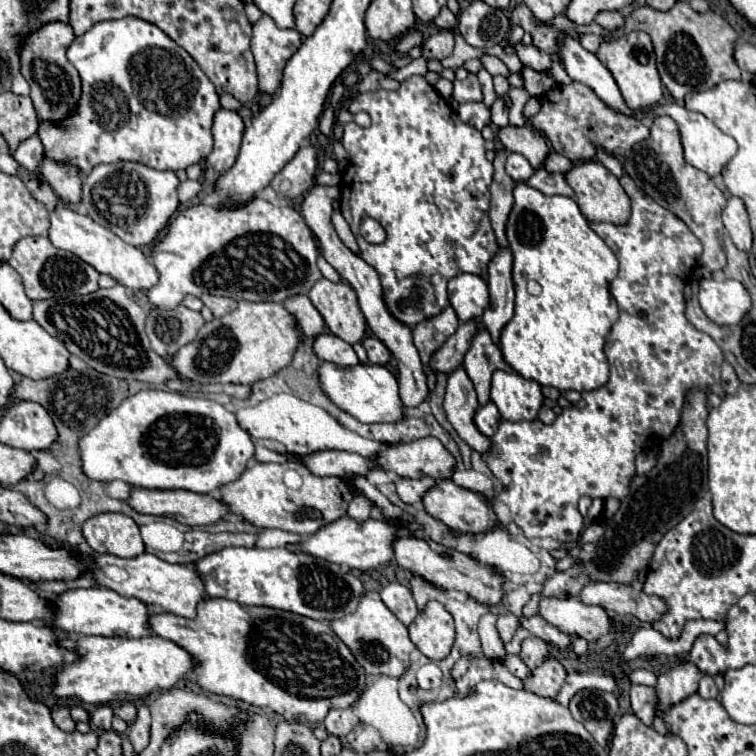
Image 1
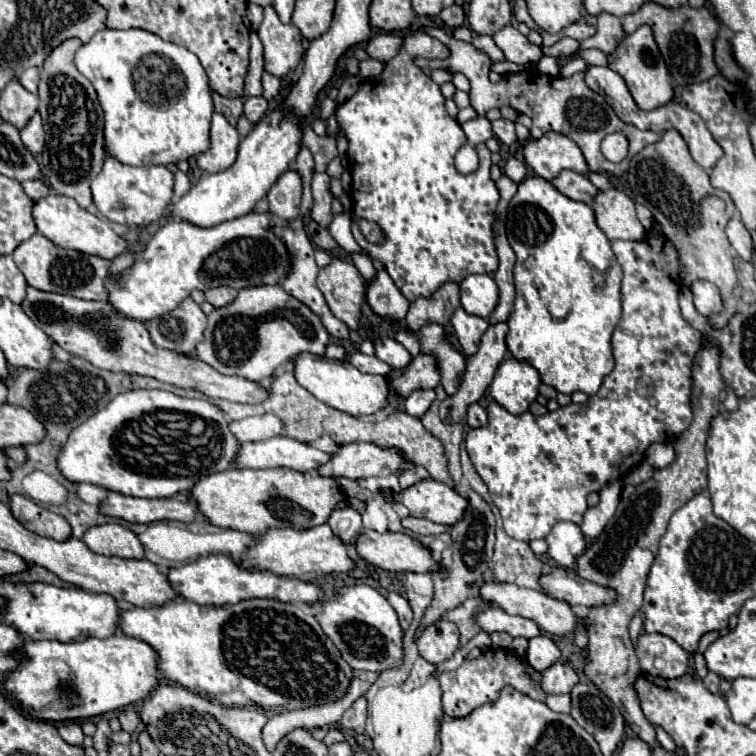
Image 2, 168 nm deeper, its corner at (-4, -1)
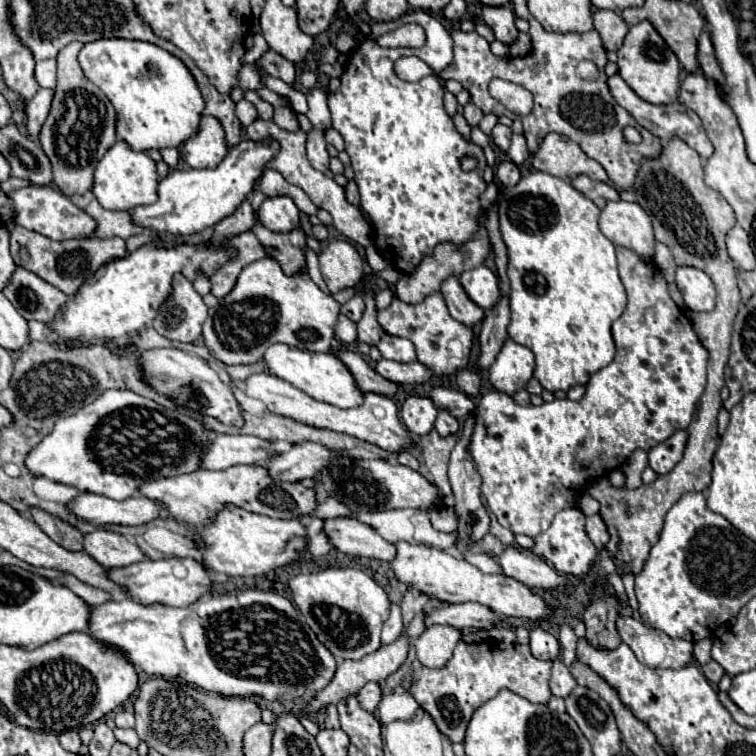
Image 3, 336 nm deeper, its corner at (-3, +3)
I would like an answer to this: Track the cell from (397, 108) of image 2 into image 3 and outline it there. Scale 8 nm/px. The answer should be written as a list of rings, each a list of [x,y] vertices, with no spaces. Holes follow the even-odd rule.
[[[408,11],[396,21],[374,23],[370,35],[358,43],[356,49],[348,53],[348,63],[344,65],[344,73],[340,77],[340,89],[328,95],[328,109],[332,113],[332,127],[342,135],[346,143],[346,153],[350,155],[354,181],[360,191],[362,207],[372,217],[374,223],[374,245],[380,255],[394,265],[400,273],[410,275],[414,267],[422,261],[422,255],[428,255],[438,243],[452,241],[464,243],[472,239],[478,231],[478,213],[482,211],[478,195],[486,189],[482,179],[486,159],[480,147],[474,143],[466,143],[462,135],[456,131],[452,119],[442,107],[444,87],[438,77],[438,71],[452,63],[452,37],[444,29],[440,21],[436,21],[426,11]],[[406,23],[418,23],[426,31],[426,45],[420,49],[384,49],[376,43],[382,33],[394,31]],[[404,55],[416,55],[422,59],[434,75],[422,77],[416,83],[400,81],[394,73],[394,61]],[[464,157],[474,157],[478,161],[476,169],[464,171],[460,161]]]

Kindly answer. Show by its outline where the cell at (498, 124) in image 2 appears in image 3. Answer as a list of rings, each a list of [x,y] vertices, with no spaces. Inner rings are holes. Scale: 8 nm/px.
[[[496,125],[494,127],[494,131],[492,131],[492,143],[500,149],[500,151],[508,151],[508,147],[510,147],[510,137],[512,137],[512,131],[510,131],[510,127],[506,127],[506,125]]]

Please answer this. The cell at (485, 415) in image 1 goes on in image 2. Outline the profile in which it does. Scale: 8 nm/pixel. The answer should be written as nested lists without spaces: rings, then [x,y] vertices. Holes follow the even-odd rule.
[[[479,403],[471,405],[467,409],[467,423],[469,423],[469,427],[485,427],[487,425],[487,409],[481,407]]]

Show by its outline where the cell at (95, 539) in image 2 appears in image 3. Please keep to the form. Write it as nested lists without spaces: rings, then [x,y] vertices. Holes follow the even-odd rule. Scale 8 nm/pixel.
[[[96,529],[84,537],[84,551],[104,567],[128,567],[132,563],[144,561],[144,553],[138,545],[126,541],[122,535]]]

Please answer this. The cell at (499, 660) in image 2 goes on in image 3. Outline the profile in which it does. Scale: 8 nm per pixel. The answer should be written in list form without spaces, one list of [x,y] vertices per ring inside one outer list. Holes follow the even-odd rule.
[[[458,641],[456,651],[450,659],[450,663],[442,669],[428,669],[422,665],[416,665],[412,671],[412,687],[410,693],[414,695],[414,699],[418,701],[418,705],[434,719],[438,731],[442,735],[446,735],[450,739],[450,743],[464,743],[464,735],[466,735],[466,727],[472,719],[472,713],[486,703],[488,699],[492,699],[500,689],[510,689],[516,695],[528,699],[530,703],[548,703],[552,693],[548,687],[550,681],[550,661],[540,661],[530,653],[528,645],[520,645],[520,643],[464,643]]]

